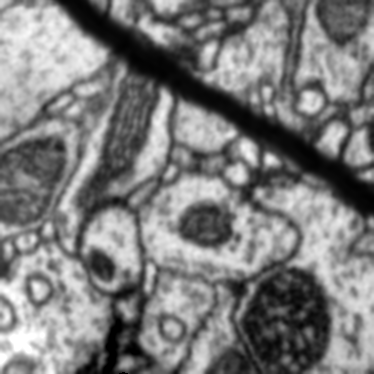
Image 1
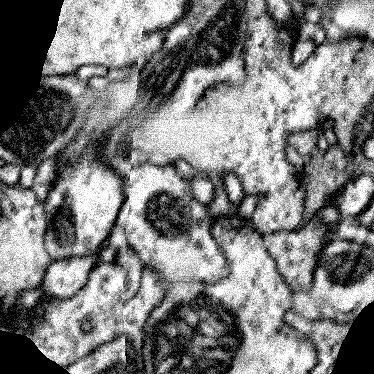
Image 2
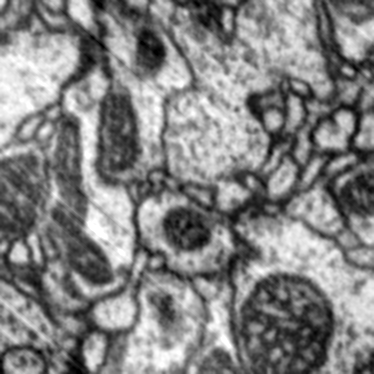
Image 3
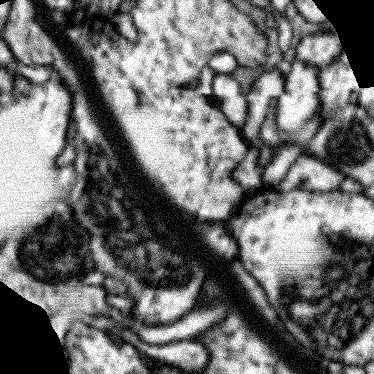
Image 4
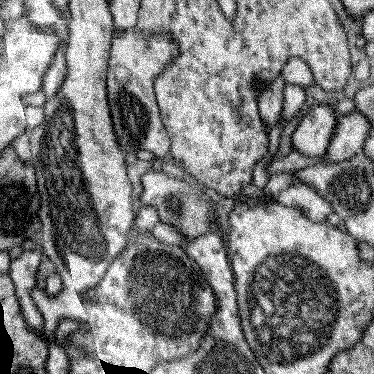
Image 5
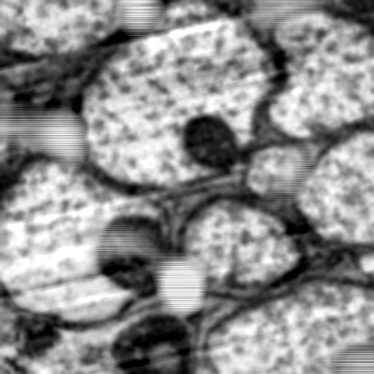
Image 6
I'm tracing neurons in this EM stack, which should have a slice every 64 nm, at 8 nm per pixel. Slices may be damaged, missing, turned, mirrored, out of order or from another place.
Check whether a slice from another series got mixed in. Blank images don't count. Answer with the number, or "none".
6

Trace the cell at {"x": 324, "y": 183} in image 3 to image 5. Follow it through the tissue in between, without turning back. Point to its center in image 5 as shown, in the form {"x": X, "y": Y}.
{"x": 300, "y": 197}

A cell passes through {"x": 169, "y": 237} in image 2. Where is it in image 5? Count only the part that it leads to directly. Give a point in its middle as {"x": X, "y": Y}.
{"x": 179, "y": 203}

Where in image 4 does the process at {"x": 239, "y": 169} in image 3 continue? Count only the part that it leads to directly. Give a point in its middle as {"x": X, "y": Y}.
{"x": 179, "y": 139}

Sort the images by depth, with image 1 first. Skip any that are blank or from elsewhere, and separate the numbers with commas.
1, 2, 3, 4, 5

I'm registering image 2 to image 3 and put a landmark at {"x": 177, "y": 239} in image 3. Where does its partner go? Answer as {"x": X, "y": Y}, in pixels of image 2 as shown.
{"x": 152, "y": 212}

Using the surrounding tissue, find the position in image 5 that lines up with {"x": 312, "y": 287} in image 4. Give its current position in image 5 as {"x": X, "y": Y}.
{"x": 270, "y": 301}

